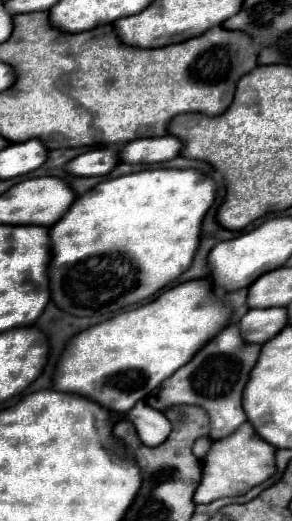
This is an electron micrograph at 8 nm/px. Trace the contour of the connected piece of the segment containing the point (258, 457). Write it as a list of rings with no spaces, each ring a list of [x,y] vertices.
[[[244,423],[236,429],[236,433],[218,439],[212,443],[210,451],[206,453],[202,461],[202,481],[194,493],[196,503],[210,503],[220,497],[234,497],[250,491],[252,487],[260,485],[268,477],[276,473],[276,463],[274,463],[274,453],[276,449],[262,441],[250,423]]]

